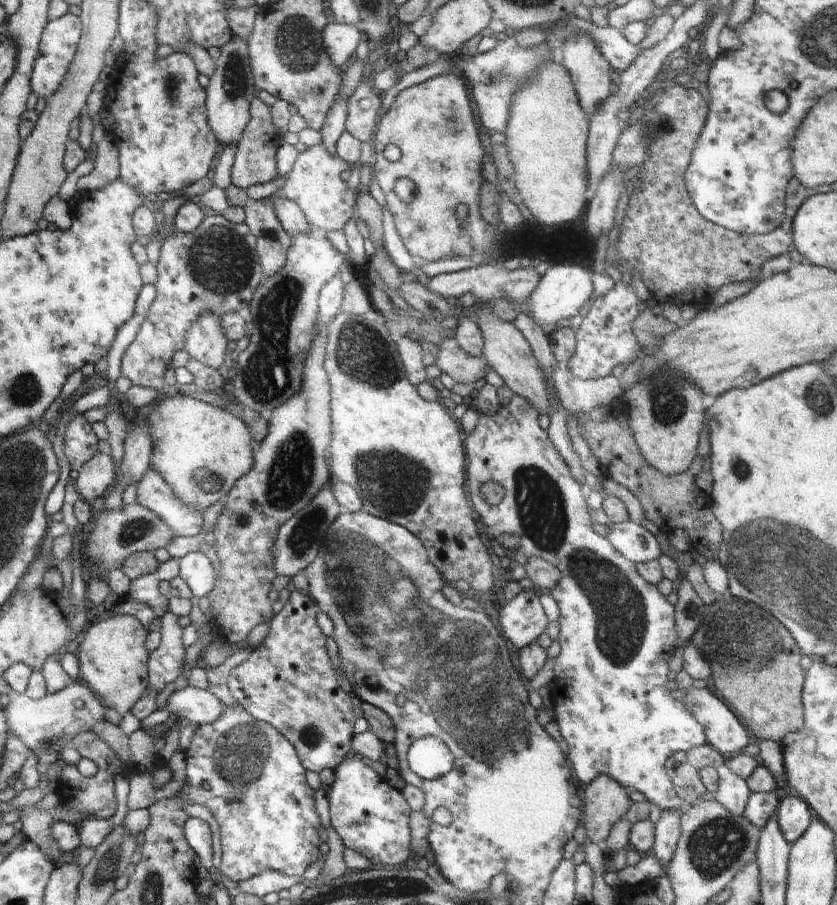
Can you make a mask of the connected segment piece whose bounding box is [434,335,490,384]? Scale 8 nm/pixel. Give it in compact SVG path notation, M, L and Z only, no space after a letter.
M452 335L444 336L438 346L440 352L434 364L441 372L451 376L456 383L472 384L476 380L485 378L485 374L490 370L489 364L483 357L466 354Z

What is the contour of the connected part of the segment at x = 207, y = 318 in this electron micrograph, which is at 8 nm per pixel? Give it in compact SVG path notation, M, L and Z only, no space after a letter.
M211 309L194 325L189 334L187 352L192 358L215 369L233 365L230 340L222 324L224 316Z

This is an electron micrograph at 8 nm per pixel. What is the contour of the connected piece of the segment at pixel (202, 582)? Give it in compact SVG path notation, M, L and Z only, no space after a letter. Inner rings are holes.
M204 552L188 553L181 559L181 576L190 586L194 596L208 597L219 583L212 560Z

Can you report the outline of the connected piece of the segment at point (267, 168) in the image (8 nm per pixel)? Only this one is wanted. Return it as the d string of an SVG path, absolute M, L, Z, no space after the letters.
M259 98L252 100L249 113L253 120L249 122L238 142L237 157L233 168L233 184L245 189L249 186L270 182L276 178L276 174L280 174L278 166L276 166L276 152L280 152L278 148L281 148L280 142L283 137L266 136L266 134L274 134L274 126L270 122L270 108Z

